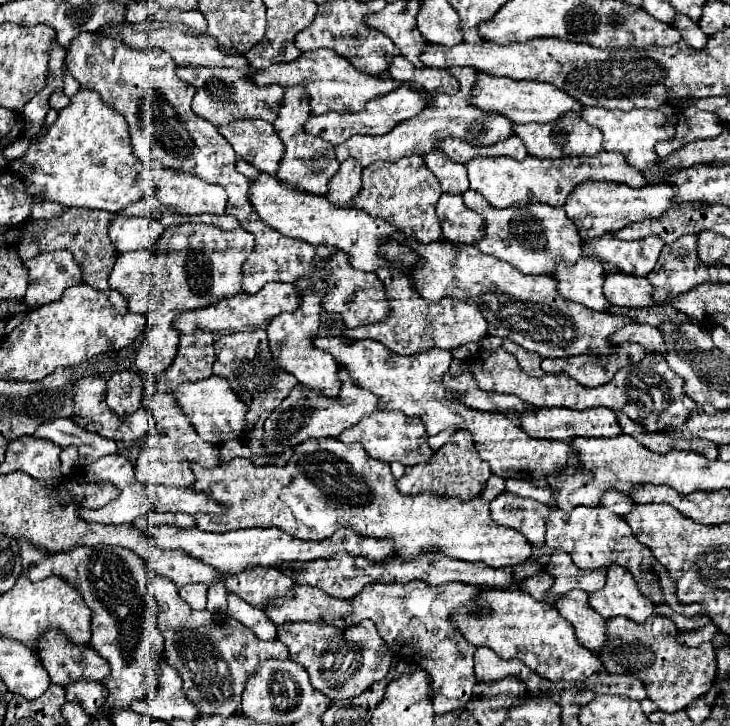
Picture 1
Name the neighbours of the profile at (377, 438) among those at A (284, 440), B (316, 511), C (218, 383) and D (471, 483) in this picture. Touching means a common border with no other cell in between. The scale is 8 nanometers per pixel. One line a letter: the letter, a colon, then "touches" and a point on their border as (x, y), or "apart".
A: touches (359, 421)
B: touches (364, 449)
C: apart
D: touches (421, 462)

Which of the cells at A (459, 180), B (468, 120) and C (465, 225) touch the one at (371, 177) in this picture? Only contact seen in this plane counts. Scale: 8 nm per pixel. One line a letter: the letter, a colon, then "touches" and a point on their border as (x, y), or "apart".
A: touches (432, 173)
B: touches (392, 161)
C: touches (437, 215)

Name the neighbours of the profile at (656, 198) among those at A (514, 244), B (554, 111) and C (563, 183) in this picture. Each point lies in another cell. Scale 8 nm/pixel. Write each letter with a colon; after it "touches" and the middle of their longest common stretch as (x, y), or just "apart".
A: touches (572, 222)
B: apart
C: touches (603, 181)

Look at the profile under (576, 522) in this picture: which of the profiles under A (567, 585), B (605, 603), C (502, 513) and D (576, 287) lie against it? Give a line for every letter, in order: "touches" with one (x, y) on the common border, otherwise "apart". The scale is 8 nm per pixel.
A: touches (574, 562)
B: touches (635, 580)
C: touches (545, 527)
D: apart

